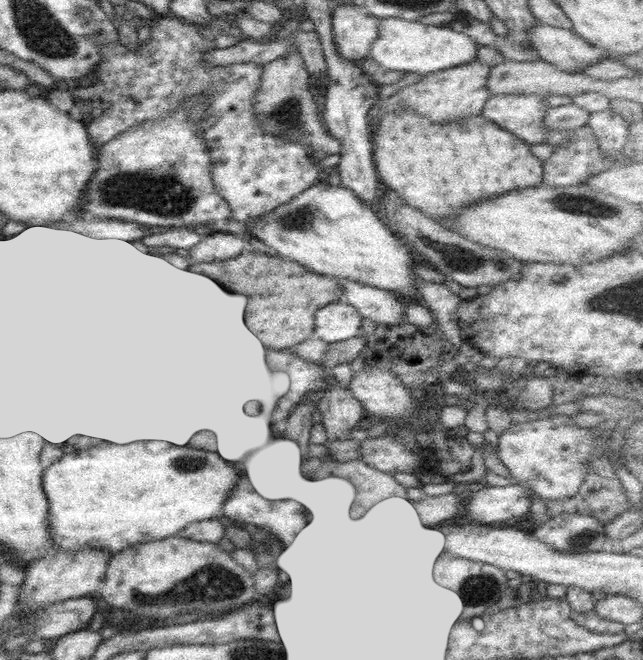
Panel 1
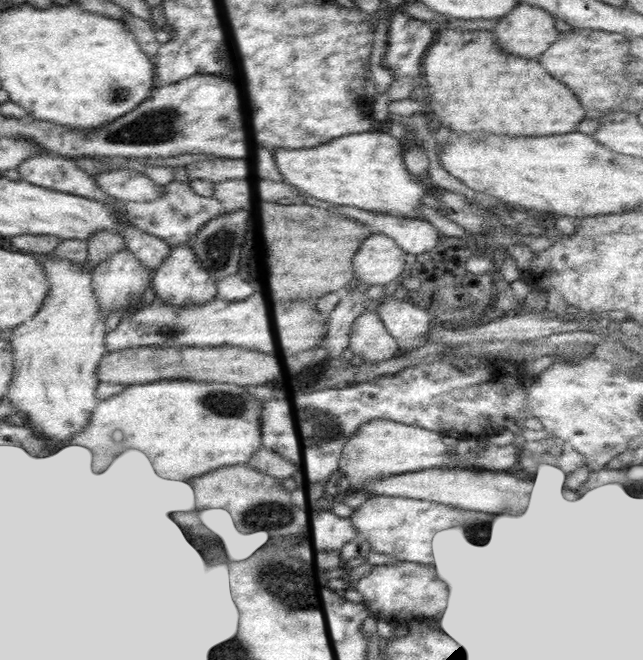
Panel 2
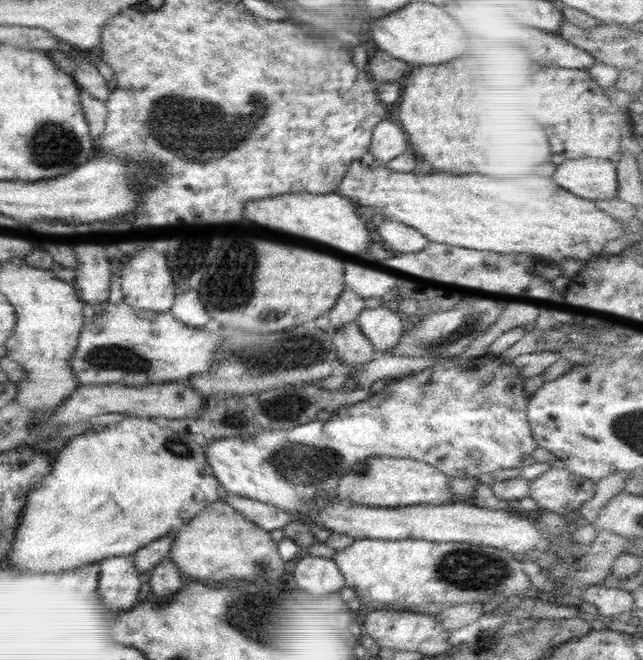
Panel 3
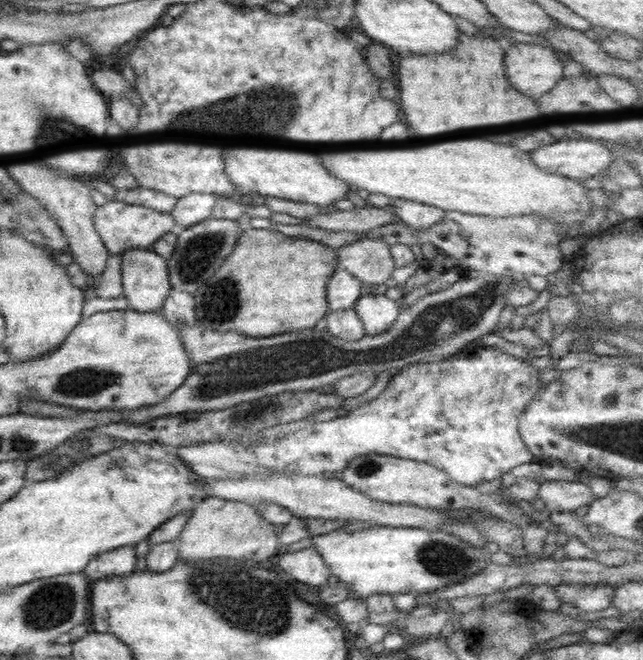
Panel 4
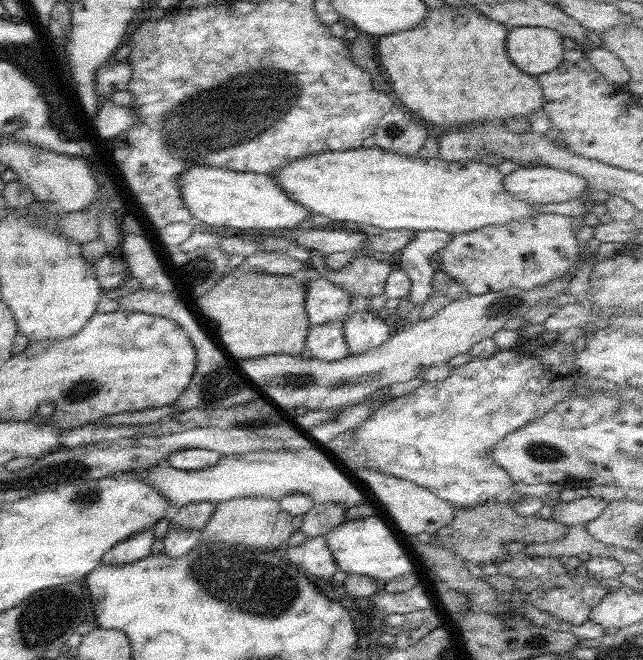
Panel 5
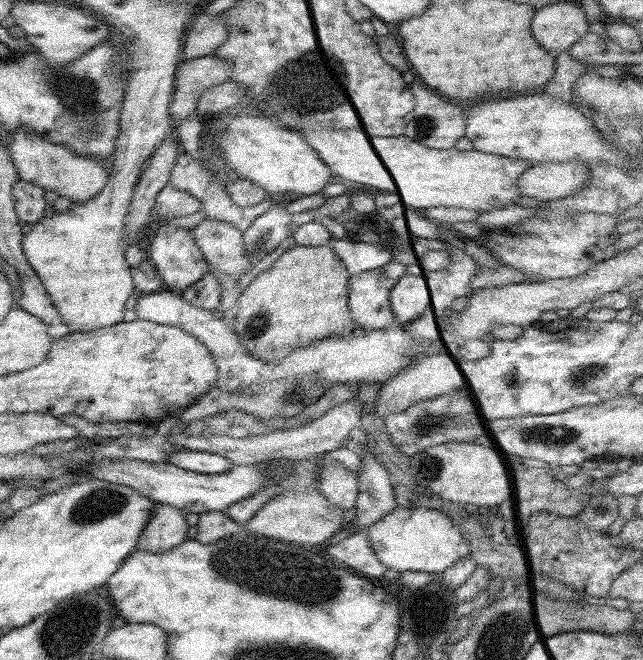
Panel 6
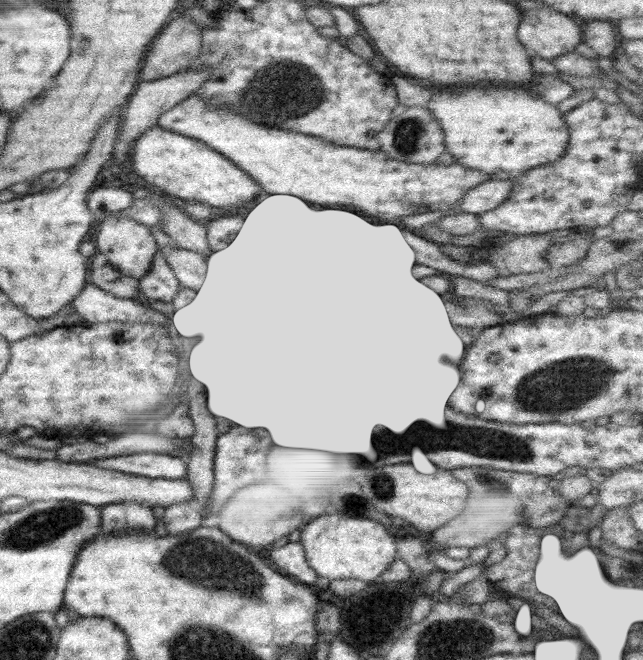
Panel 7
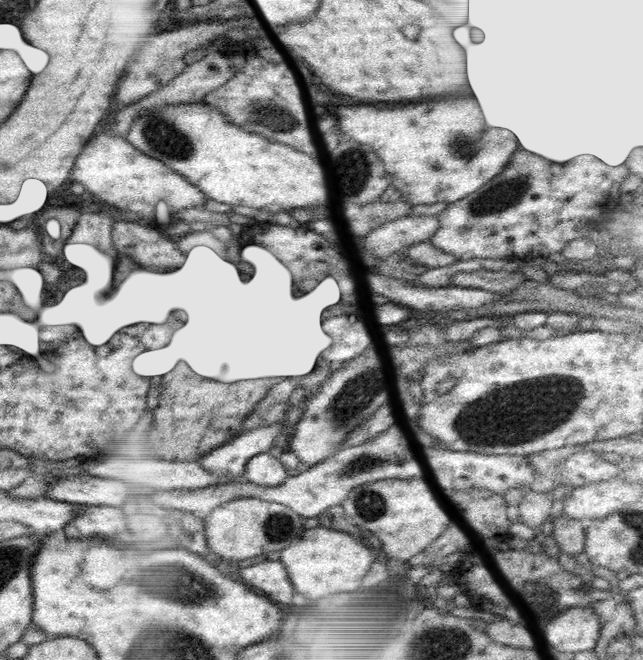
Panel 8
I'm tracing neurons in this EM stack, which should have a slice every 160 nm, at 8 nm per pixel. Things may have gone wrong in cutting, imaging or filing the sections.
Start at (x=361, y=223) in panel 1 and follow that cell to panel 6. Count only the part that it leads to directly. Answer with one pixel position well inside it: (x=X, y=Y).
(x=279, y=160)

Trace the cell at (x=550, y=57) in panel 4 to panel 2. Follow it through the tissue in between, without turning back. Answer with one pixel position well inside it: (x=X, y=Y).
(x=526, y=32)

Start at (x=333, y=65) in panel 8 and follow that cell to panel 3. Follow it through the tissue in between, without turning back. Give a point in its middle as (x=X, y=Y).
(x=450, y=118)

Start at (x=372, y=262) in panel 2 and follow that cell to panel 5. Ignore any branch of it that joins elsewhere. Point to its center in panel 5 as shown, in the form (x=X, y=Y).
(x=363, y=277)

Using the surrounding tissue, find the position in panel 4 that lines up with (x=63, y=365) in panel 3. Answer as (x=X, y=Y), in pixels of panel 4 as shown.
(x=49, y=383)

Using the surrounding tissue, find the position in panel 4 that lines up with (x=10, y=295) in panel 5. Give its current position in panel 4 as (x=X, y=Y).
(x=0, y=290)

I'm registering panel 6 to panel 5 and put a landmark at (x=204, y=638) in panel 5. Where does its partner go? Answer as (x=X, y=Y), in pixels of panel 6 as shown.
(x=240, y=636)

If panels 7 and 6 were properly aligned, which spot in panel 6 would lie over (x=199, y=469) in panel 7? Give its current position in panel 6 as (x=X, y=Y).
(x=233, y=469)

